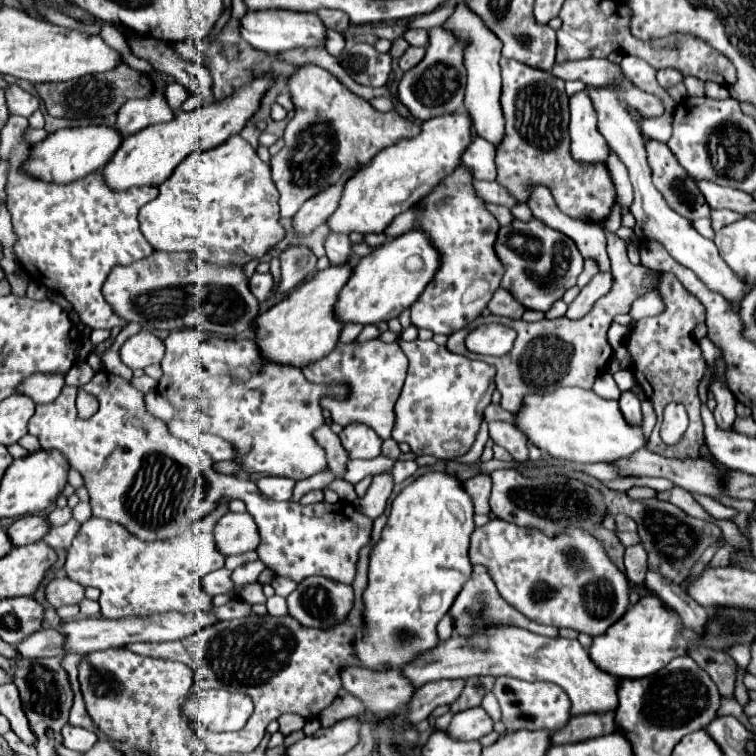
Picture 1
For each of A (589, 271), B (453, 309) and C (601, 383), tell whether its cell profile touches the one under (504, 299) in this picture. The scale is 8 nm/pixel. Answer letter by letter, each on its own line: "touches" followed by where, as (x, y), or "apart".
A: apart
B: touches (492, 296)
C: apart

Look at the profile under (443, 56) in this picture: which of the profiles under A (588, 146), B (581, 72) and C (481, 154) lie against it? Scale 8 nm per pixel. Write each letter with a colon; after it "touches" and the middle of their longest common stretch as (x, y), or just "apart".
A: apart
B: apart
C: apart

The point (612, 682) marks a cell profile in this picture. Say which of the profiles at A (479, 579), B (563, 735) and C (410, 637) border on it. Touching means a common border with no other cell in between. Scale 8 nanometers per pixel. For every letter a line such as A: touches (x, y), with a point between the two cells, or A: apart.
A: touches (507, 625)
B: touches (593, 713)
C: touches (417, 655)

